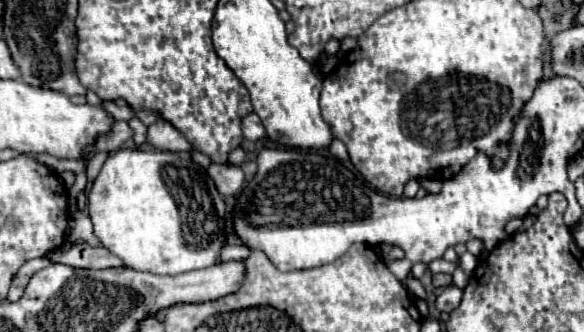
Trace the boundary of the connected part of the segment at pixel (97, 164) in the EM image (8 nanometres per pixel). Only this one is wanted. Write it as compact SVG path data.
M97 153L91 161L89 161L89 167L87 167L87 177L89 177L89 181L93 181L97 175L99 175L99 169L101 169L101 165L103 165L103 161L107 159L108 153Z

